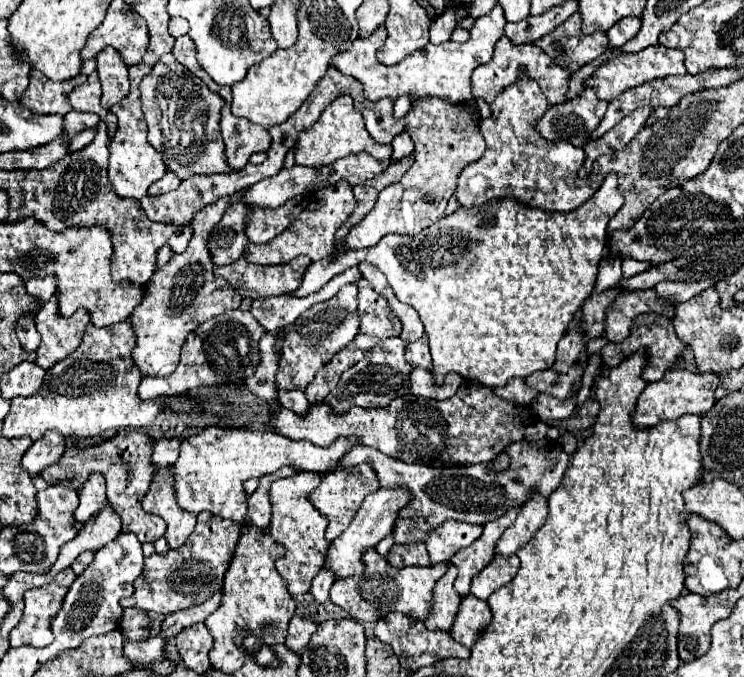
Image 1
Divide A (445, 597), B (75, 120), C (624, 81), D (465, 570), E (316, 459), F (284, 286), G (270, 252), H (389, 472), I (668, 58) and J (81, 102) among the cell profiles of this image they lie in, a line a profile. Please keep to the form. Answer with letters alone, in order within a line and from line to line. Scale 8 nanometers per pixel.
A
B
C I
D
E
F
G
H
J

